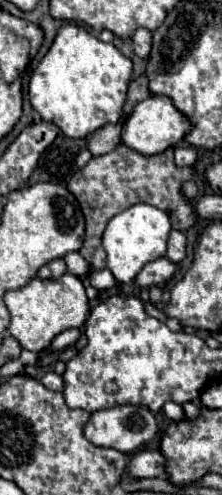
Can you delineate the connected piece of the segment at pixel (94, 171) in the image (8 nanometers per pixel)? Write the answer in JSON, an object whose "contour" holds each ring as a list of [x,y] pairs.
{"contour":[[[120,144],[114,152],[92,158],[68,182],[68,190],[80,202],[80,208],[86,218],[86,240],[80,248],[80,254],[94,266],[94,270],[106,268],[106,252],[102,250],[102,230],[106,228],[106,222],[114,214],[138,204],[138,202],[146,202],[164,212],[168,210],[172,228],[180,230],[180,232],[188,230],[194,224],[196,216],[192,210],[192,202],[182,196],[180,184],[184,180],[192,180],[192,170],[174,166],[172,148],[168,148],[160,154],[154,154],[154,156],[142,156],[134,150],[128,150],[124,144]]]}

